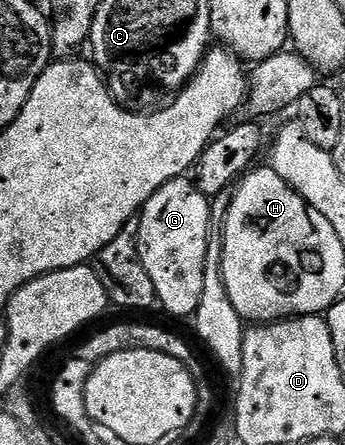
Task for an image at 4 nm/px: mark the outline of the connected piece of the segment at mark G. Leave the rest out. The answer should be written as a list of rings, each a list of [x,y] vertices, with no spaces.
[[[186,176],[174,177],[144,203],[137,217],[139,223],[139,262],[149,271],[153,279],[158,304],[163,305],[167,313],[175,317],[190,318],[201,303],[201,287],[205,287],[205,259],[207,258],[207,240],[211,238],[211,202],[195,185],[194,180]]]

